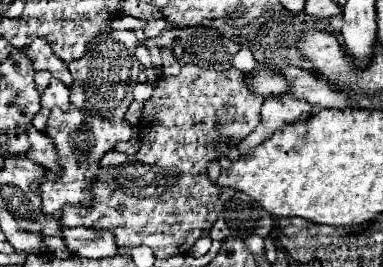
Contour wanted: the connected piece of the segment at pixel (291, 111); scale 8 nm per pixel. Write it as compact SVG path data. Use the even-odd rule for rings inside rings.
M285 95L285 99L269 99L269 103L263 103L261 107L261 123L255 127L255 131L249 137L239 141L241 155L261 145L269 135L273 135L273 131L281 129L283 125L295 123L299 119L305 119L311 113L313 105L303 99L295 99L293 95Z

